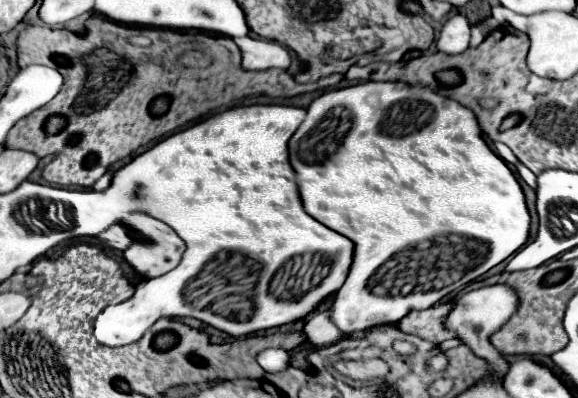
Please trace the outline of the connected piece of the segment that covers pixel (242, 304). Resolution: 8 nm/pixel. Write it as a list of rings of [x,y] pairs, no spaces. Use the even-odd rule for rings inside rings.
[[[256,104],[232,108],[168,136],[116,172],[110,186],[110,198],[144,198],[144,206],[132,202],[128,208],[150,212],[154,218],[166,222],[184,240],[186,252],[182,254],[178,268],[158,278],[140,280],[132,298],[110,304],[98,314],[94,336],[100,344],[126,346],[140,340],[158,318],[184,316],[198,318],[238,338],[292,320],[304,320],[322,298],[340,290],[352,264],[354,244],[304,212],[296,174],[288,162],[288,140],[304,118],[306,110],[296,106]]]

